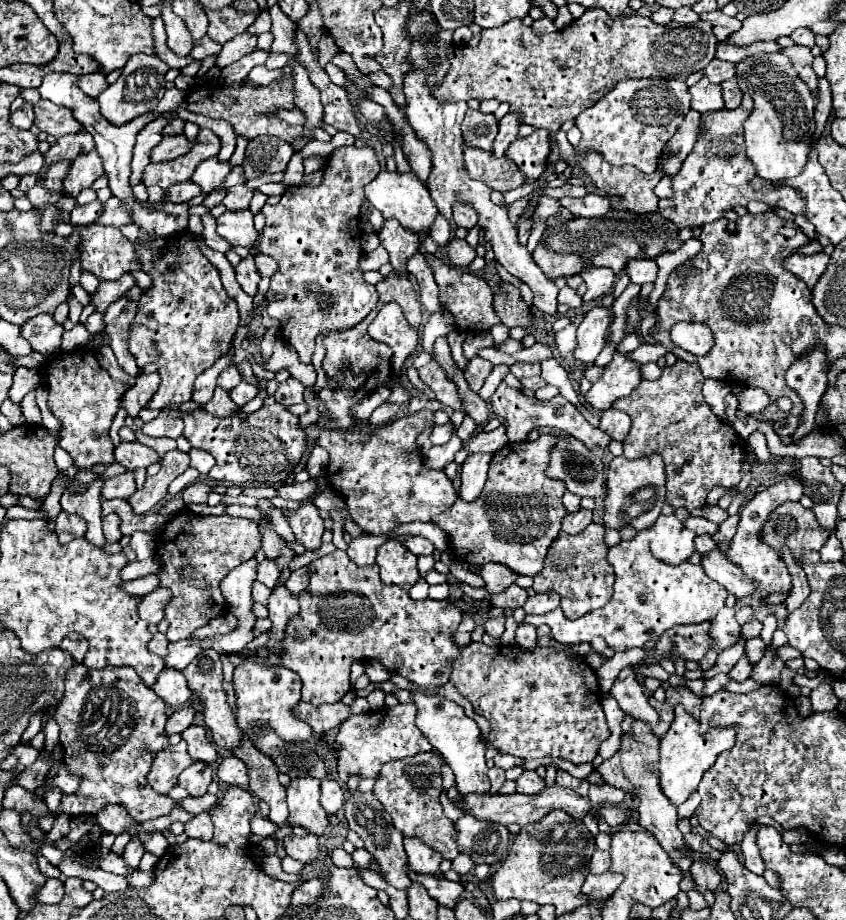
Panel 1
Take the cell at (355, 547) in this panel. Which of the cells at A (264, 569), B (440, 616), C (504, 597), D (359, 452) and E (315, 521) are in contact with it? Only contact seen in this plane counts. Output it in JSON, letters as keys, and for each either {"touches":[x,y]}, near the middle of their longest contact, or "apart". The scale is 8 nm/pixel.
{"A":"apart","B":{"touches":[356,563]},"C":"apart","D":{"touches":[379,535]},"E":"apart"}

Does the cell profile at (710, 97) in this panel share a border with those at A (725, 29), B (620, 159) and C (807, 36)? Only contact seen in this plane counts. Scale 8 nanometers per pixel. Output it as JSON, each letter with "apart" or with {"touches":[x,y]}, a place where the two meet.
{"A":"apart","B":{"touches":[690,97]},"C":"apart"}

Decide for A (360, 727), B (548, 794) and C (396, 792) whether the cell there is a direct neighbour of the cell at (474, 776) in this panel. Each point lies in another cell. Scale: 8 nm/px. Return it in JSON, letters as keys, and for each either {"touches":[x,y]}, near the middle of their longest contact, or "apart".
{"A":{"touches":[420,728]},"B":{"touches":[475,793]},"C":{"touches":[439,753]}}

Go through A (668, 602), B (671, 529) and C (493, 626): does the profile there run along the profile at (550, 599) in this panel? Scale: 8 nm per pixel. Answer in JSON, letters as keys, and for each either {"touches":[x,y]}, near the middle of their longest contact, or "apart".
{"A":{"touches":[542,613]},"B":"apart","C":"apart"}

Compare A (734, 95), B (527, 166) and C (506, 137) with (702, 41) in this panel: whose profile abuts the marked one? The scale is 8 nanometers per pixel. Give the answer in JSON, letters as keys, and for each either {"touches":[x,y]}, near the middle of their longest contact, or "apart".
{"A":"apart","B":{"touches":[544,129]},"C":{"touches":[520,113]}}

